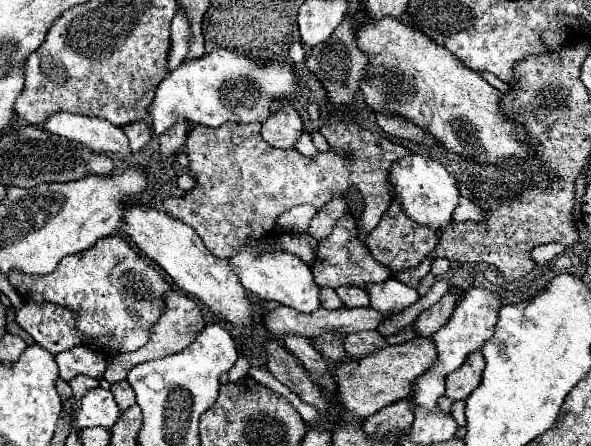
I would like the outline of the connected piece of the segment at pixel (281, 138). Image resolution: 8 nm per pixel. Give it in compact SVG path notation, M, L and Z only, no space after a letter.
M286 100L282 108L270 114L270 118L262 124L260 134L272 148L292 148L302 134L302 120L292 102Z

